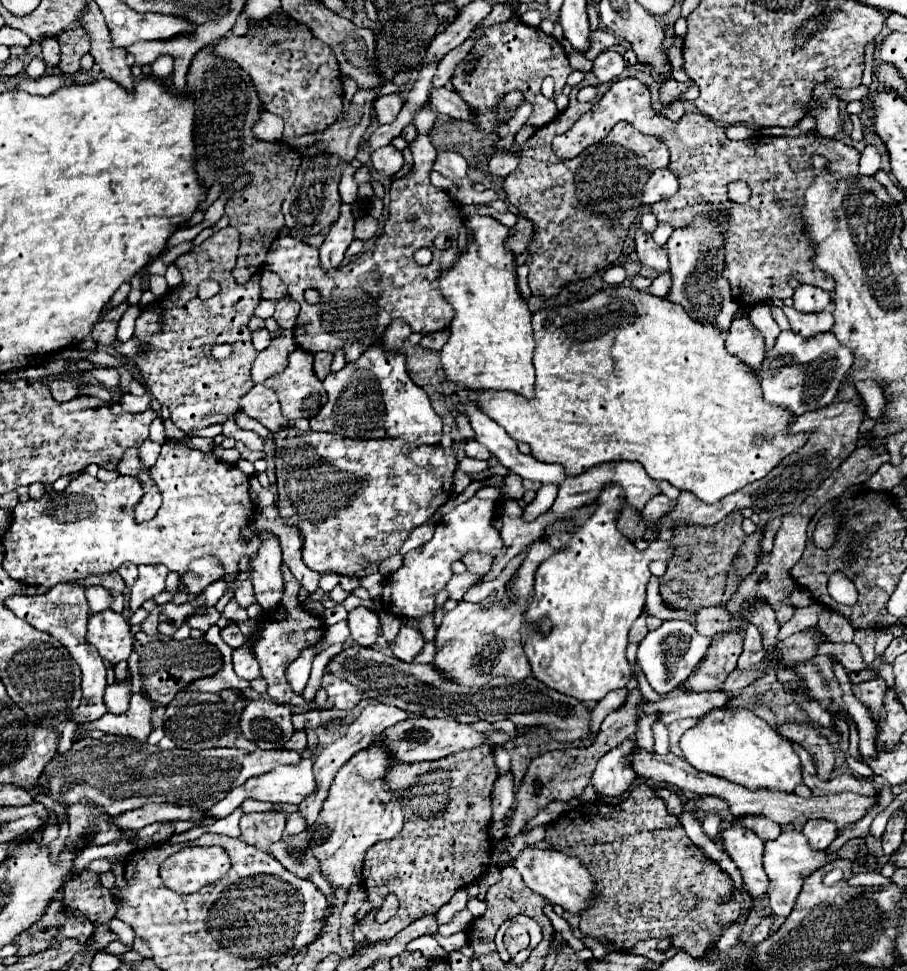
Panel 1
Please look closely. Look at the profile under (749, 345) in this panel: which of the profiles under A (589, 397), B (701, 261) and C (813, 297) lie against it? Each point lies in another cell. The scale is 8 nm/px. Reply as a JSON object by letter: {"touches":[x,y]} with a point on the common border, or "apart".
{"A":{"touches":[737,357]},"B":{"touches":[730,325]},"C":"apart"}

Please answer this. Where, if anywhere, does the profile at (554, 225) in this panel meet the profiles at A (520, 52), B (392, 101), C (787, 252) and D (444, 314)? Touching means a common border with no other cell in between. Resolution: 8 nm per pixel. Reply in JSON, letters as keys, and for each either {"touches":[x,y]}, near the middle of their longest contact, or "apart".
{"A":{"touches":[550,121]},"B":"apart","C":{"touches":[605,136]},"D":"apart"}

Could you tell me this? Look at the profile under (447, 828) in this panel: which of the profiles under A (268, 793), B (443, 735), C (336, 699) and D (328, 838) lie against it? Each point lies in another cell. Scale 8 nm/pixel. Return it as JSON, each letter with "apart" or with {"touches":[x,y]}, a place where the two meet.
{"A":"apart","B":{"touches":[446,755]},"C":"apart","D":{"touches":[402,819]}}

